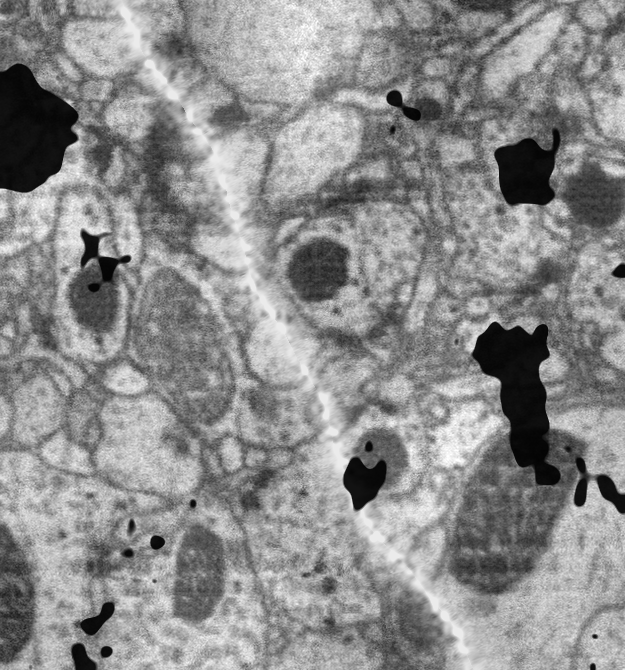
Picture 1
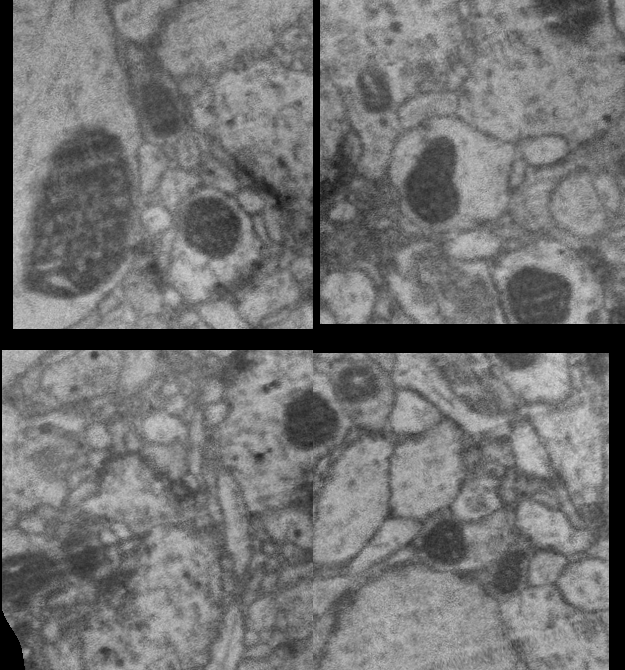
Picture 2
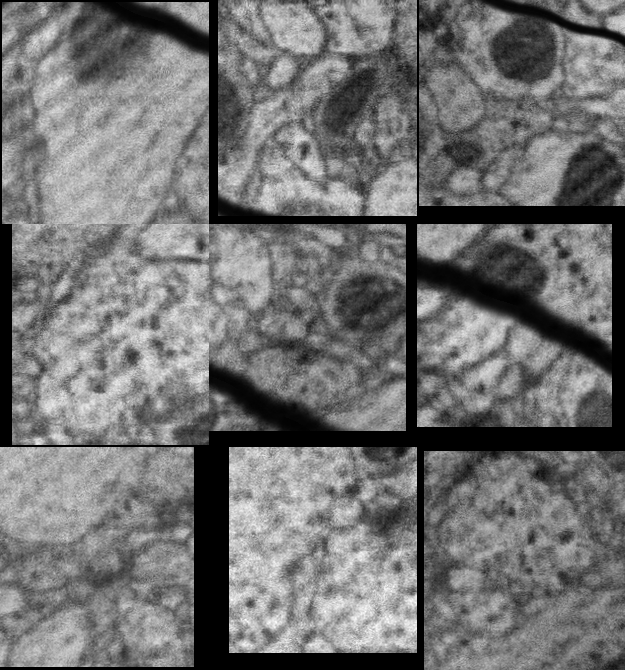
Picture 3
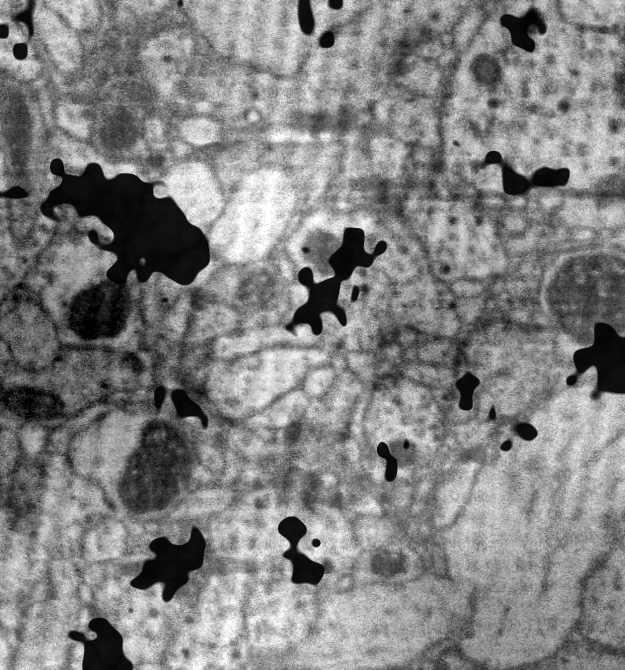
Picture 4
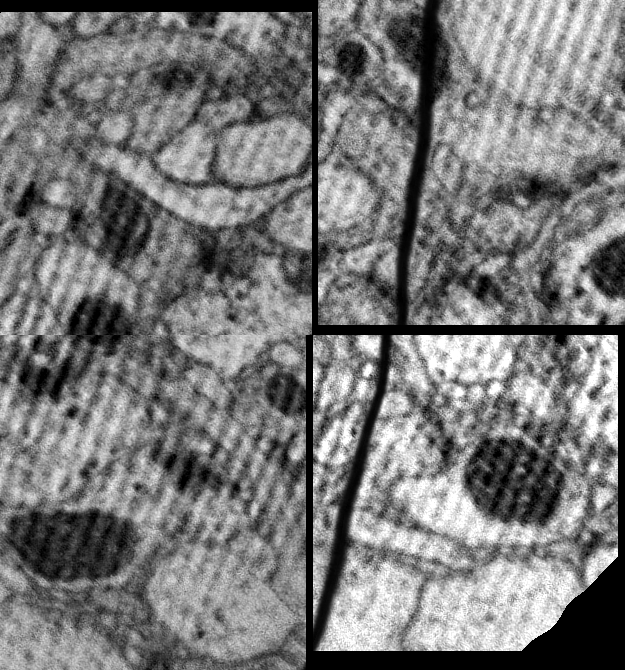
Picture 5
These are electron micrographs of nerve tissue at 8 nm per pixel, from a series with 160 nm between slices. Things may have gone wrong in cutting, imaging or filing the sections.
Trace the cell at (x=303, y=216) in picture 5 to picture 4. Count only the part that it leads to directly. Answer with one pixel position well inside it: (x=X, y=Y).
(x=255, y=216)

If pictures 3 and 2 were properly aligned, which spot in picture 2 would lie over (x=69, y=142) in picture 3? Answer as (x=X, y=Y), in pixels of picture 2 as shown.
(x=94, y=109)

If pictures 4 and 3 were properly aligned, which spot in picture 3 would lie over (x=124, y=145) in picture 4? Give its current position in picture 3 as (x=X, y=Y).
(x=333, y=158)

